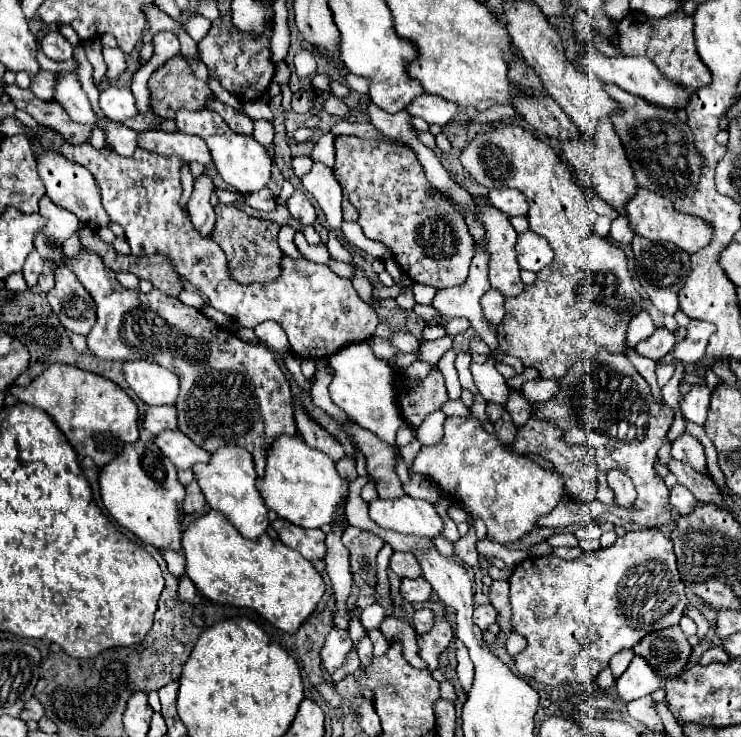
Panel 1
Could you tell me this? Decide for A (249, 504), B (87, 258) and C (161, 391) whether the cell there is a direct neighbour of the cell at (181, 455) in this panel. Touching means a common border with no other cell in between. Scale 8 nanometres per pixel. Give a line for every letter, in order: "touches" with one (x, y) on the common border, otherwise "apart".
A: touches (202, 462)
B: touches (194, 441)
C: apart

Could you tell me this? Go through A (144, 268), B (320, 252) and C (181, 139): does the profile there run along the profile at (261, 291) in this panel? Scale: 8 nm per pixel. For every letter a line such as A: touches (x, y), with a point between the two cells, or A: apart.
A: touches (164, 256)
B: touches (314, 261)
C: touches (160, 153)

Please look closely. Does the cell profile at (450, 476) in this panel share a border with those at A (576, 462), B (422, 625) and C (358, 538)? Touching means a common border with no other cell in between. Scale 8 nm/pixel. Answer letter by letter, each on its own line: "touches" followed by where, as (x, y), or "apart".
A: touches (561, 475)
B: apart
C: apart

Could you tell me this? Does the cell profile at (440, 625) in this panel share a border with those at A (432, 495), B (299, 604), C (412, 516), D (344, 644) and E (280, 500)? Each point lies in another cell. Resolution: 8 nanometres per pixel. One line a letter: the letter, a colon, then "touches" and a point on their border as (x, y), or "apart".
A: apart
B: apart
C: apart
D: apart
E: apart

